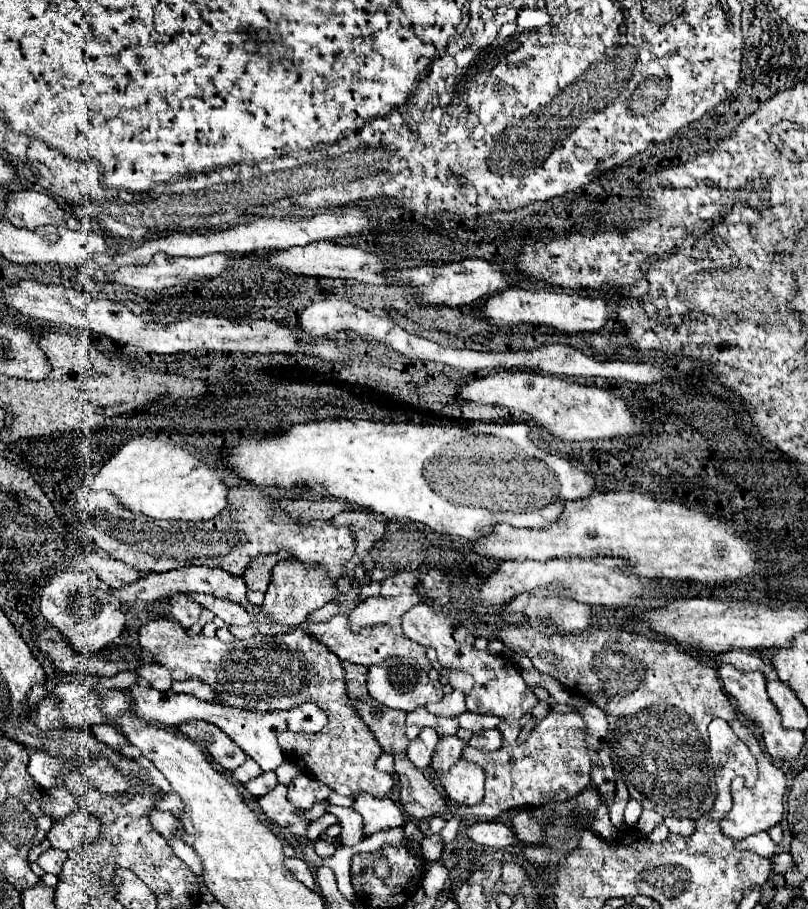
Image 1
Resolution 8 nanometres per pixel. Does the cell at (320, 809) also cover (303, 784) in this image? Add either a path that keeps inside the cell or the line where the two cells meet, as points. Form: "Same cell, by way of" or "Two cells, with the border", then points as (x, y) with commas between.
Two cells, with the border (296, 808), (308, 810), (312, 808), (314, 805), (322, 802), (323, 800), (327, 800)

